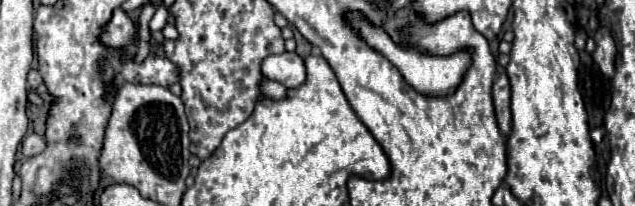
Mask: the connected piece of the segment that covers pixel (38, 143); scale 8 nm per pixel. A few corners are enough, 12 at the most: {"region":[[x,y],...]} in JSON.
{"region":[[24,137],[22,153],[34,157],[44,151],[44,137]]}

